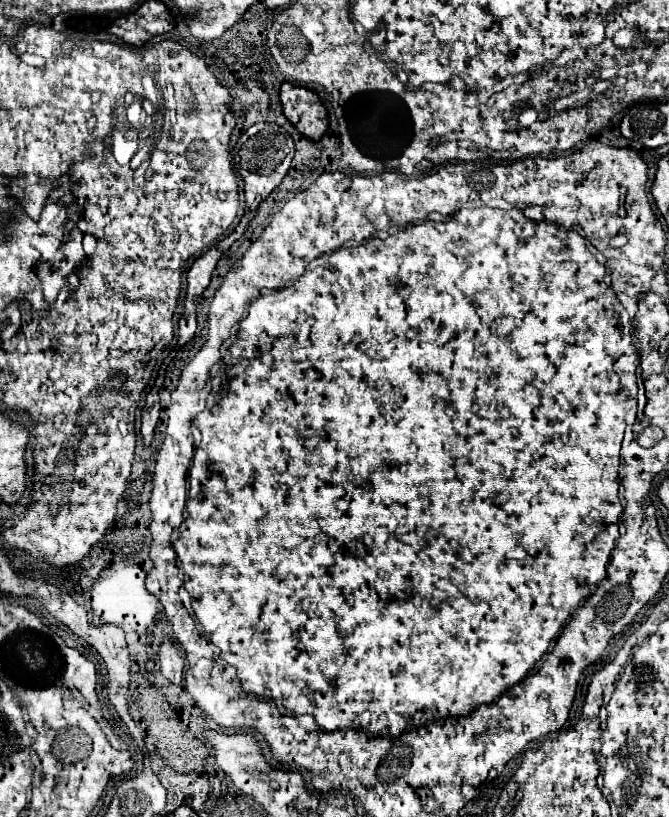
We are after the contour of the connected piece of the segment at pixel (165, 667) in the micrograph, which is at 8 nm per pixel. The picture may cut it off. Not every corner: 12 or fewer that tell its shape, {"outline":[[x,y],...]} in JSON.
{"outline":[[165,640],[159,650],[161,673],[172,683],[184,680],[180,651]]}

